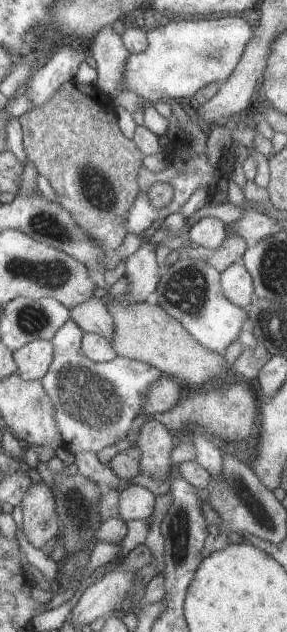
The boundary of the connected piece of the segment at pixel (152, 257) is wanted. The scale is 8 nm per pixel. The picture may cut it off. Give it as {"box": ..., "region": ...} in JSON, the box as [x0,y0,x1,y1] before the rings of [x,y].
{"box":[121,238,161,302],"region":[[[148,238],[142,239],[140,247],[125,261],[125,277],[131,289],[128,295],[121,297],[126,302],[145,302],[161,280],[157,248]]]}

